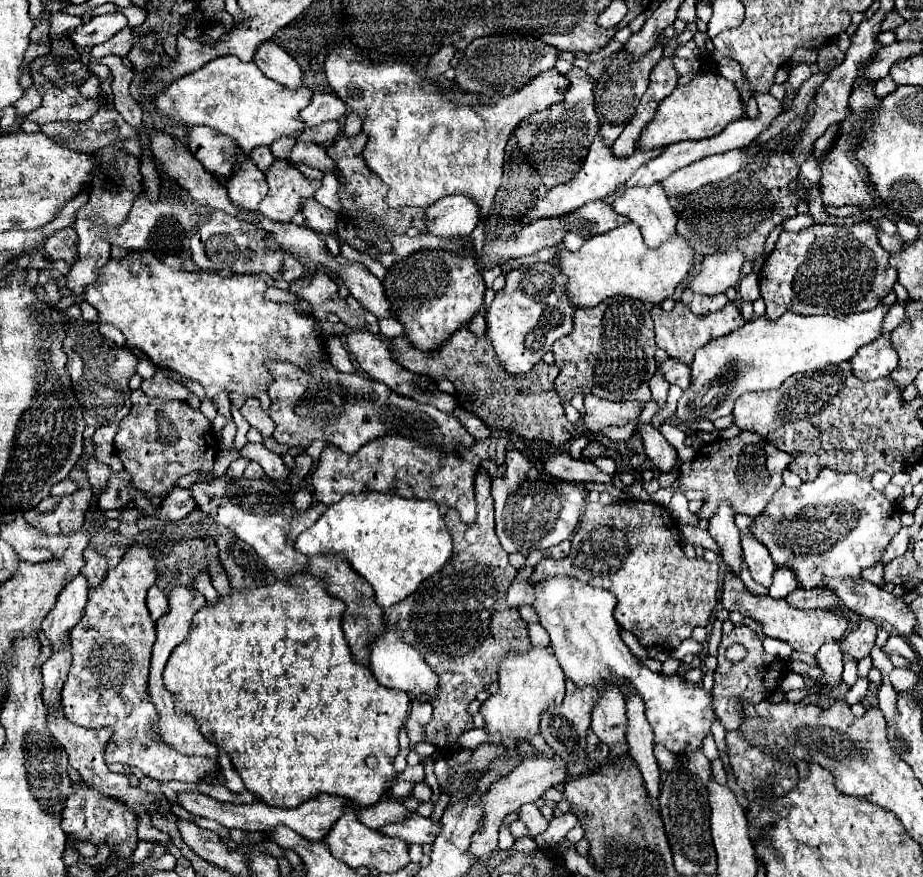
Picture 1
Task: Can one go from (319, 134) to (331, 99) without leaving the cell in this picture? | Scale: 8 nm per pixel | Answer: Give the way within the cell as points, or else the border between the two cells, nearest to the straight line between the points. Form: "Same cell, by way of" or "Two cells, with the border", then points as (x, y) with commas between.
Two cells, with the border (304, 129), (314, 128), (319, 124), (324, 124), (325, 122), (330, 122), (333, 120), (341, 121)

